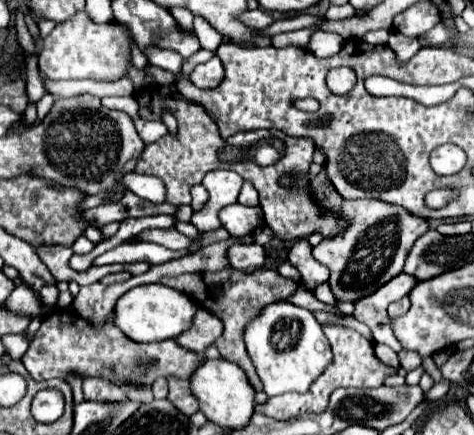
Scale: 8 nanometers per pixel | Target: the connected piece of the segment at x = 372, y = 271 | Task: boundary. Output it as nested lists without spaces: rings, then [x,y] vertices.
[[[345,200],[341,214],[351,220],[351,226],[335,238],[321,240],[313,248],[313,258],[327,264],[331,270],[329,286],[335,298],[339,302],[355,304],[359,298],[379,290],[379,286],[387,284],[391,278],[395,278],[395,274],[403,272],[407,250],[411,250],[415,240],[423,236],[429,226],[427,220],[415,218],[403,208],[381,200]]]

